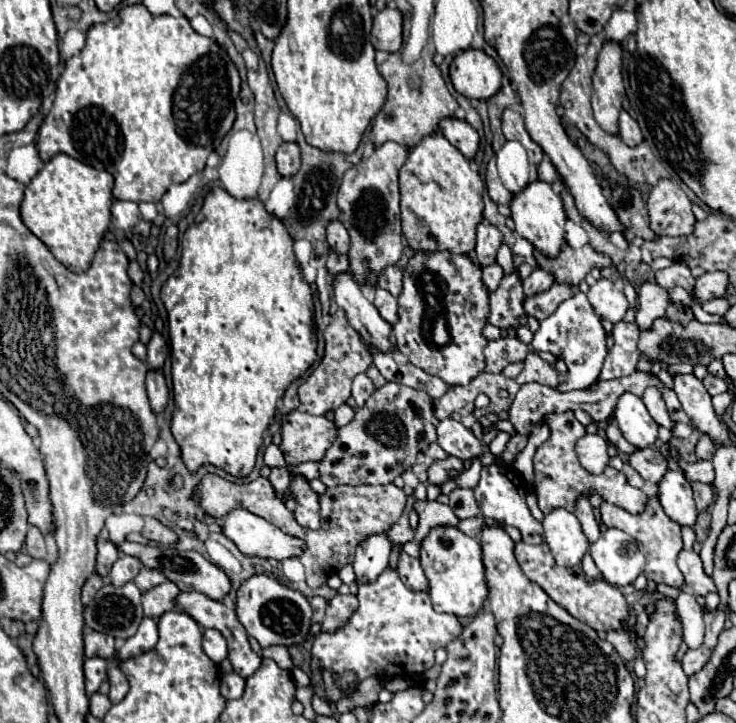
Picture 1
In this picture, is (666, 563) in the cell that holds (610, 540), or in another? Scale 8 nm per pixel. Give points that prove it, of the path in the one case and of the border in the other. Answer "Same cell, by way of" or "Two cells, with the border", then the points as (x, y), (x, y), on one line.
Two cells, with the border (604, 528), (617, 528), (640, 542), (646, 559), (643, 573)

